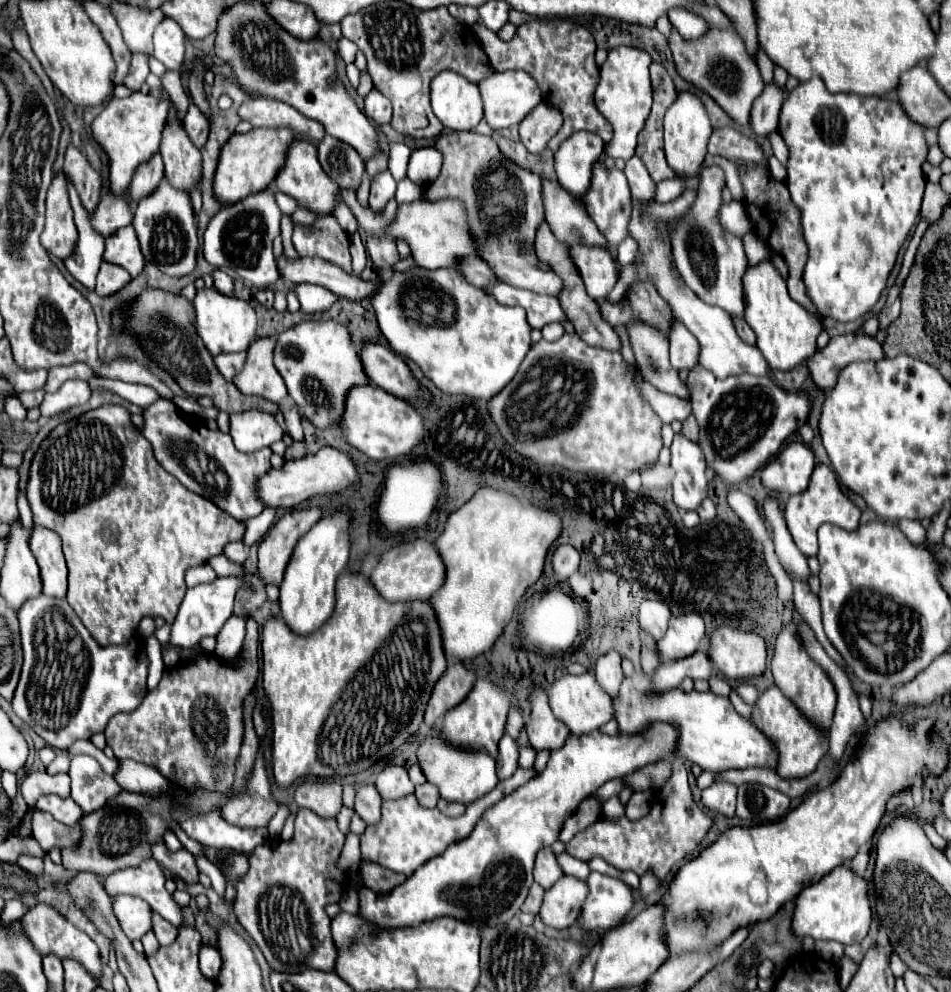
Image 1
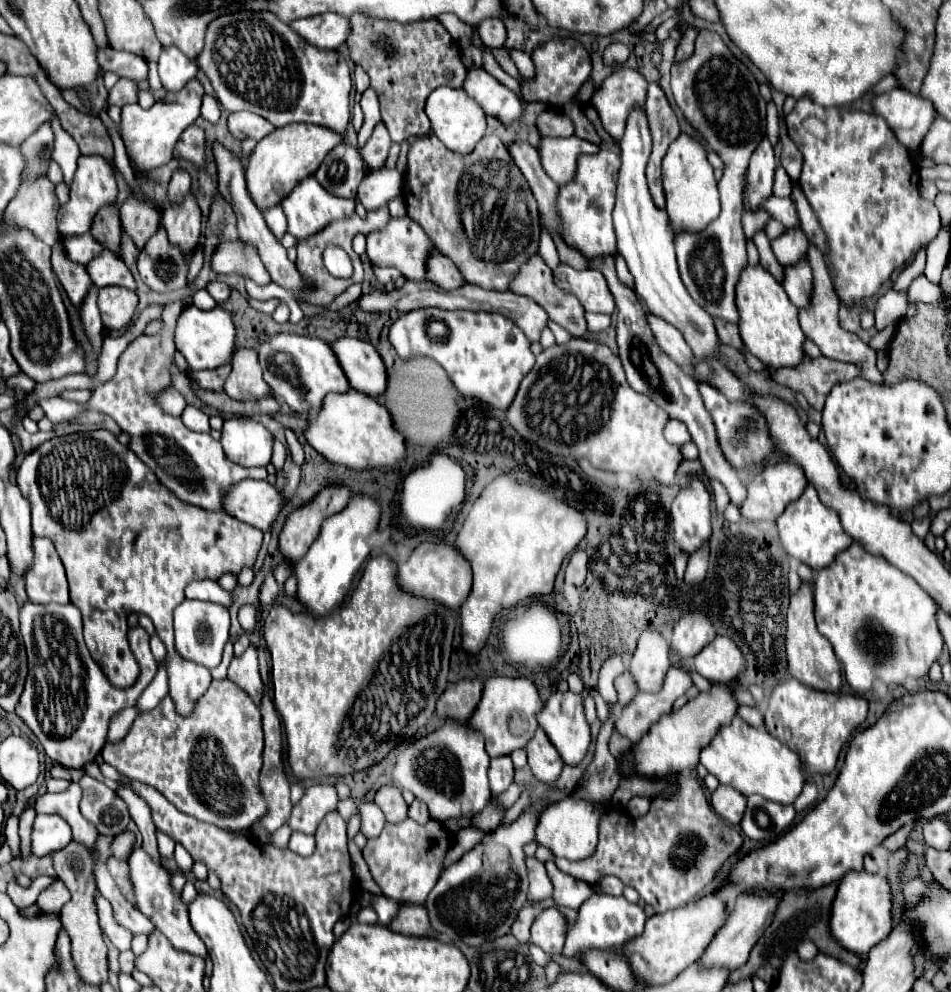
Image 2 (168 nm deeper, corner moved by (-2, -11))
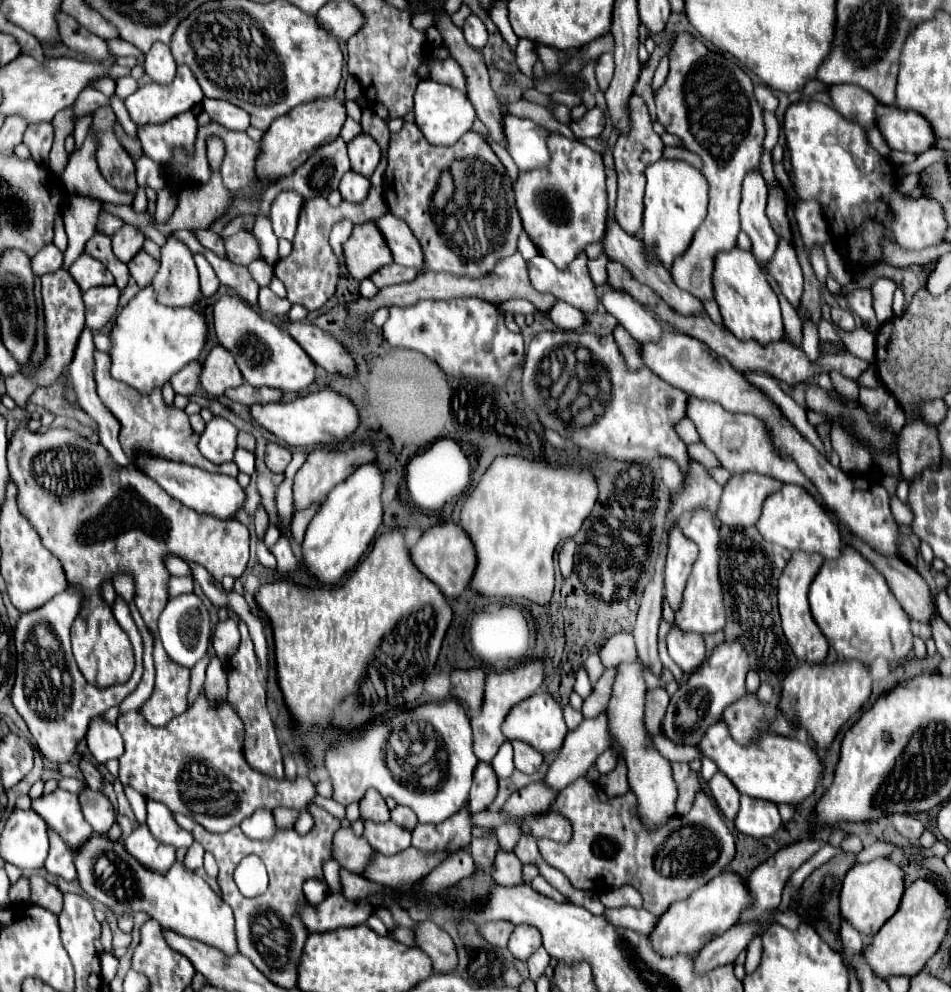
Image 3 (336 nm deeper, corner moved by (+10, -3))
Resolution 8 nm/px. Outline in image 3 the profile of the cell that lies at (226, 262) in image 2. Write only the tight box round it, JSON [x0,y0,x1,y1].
[248,261,272,287]

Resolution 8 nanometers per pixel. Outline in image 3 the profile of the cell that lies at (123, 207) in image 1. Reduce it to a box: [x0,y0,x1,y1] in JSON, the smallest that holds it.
[32,243,64,275]

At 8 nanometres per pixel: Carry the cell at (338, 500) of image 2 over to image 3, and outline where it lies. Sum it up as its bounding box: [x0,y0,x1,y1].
[294,445,376,511]

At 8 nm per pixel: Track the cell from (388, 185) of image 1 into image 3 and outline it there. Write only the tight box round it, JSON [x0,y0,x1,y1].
[340,171,370,203]

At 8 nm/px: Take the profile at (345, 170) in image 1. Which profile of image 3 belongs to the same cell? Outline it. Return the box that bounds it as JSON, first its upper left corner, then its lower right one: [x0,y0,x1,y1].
[282,137,350,199]

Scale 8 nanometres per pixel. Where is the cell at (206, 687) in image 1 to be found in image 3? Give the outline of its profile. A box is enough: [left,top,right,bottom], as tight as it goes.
[118,689,316,833]

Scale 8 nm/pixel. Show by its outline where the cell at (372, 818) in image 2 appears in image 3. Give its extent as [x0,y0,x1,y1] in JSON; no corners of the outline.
[364,821,410,855]

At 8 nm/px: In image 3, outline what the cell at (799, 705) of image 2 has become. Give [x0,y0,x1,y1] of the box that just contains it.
[776,661,870,749]

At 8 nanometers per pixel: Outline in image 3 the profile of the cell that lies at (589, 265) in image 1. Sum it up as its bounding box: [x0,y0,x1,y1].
[528,253,598,313]

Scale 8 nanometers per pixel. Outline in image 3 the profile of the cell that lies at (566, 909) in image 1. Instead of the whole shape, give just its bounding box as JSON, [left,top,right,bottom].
[508,923,542,961]

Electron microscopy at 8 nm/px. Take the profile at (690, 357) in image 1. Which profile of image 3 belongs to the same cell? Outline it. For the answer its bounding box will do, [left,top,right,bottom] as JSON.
[602,293,664,343]

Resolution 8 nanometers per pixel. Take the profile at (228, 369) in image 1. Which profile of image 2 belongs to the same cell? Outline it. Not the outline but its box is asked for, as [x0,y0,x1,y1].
[190,365,232,391]

